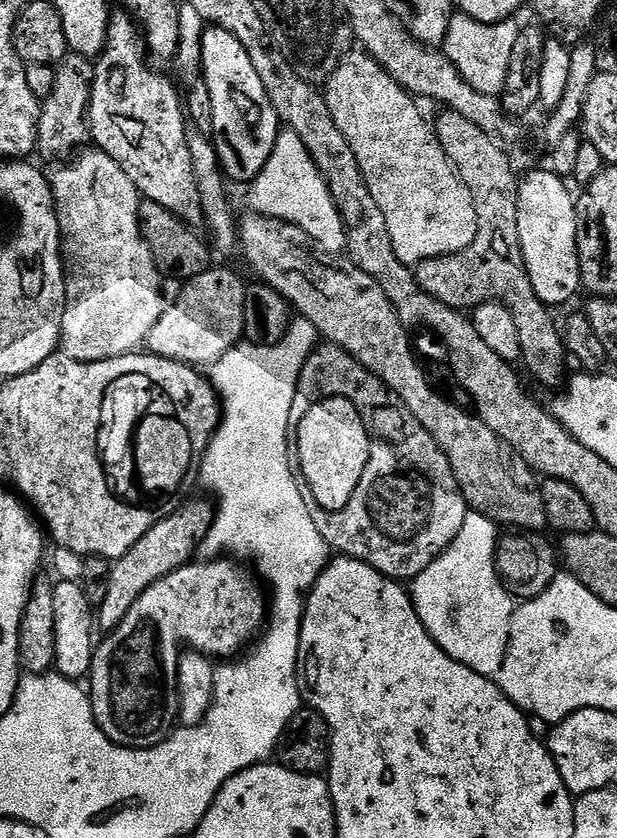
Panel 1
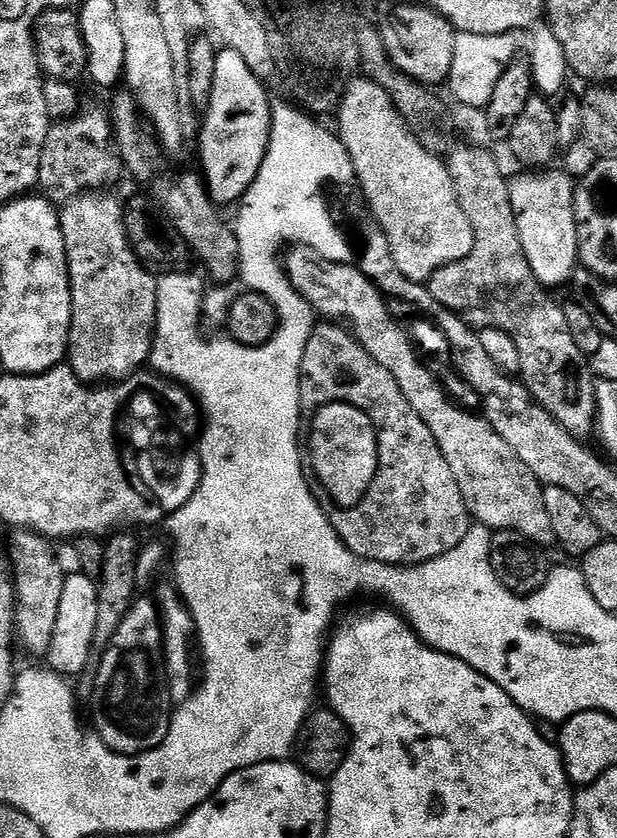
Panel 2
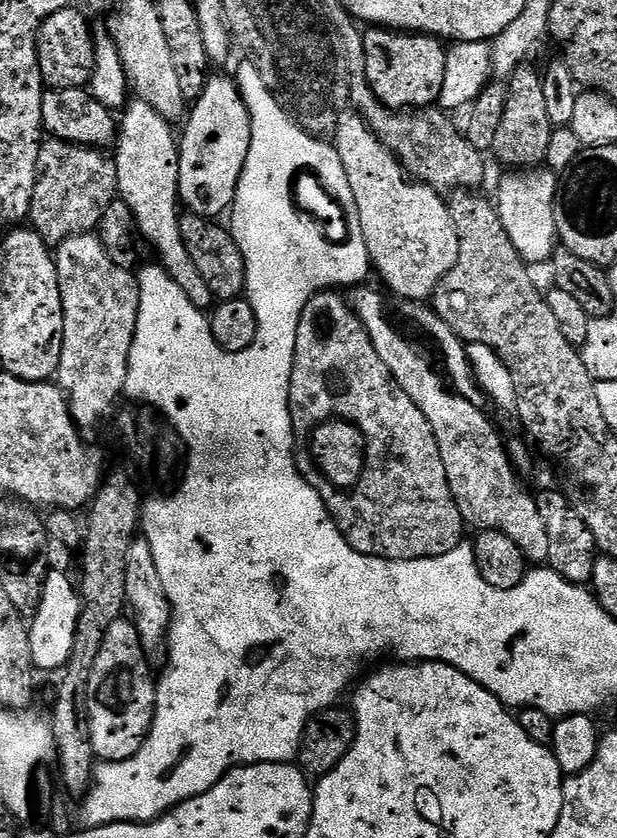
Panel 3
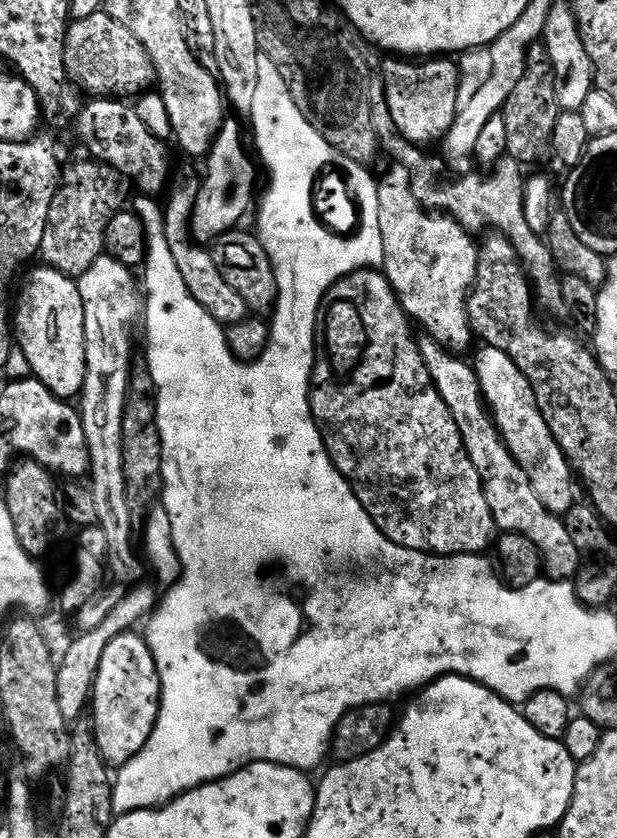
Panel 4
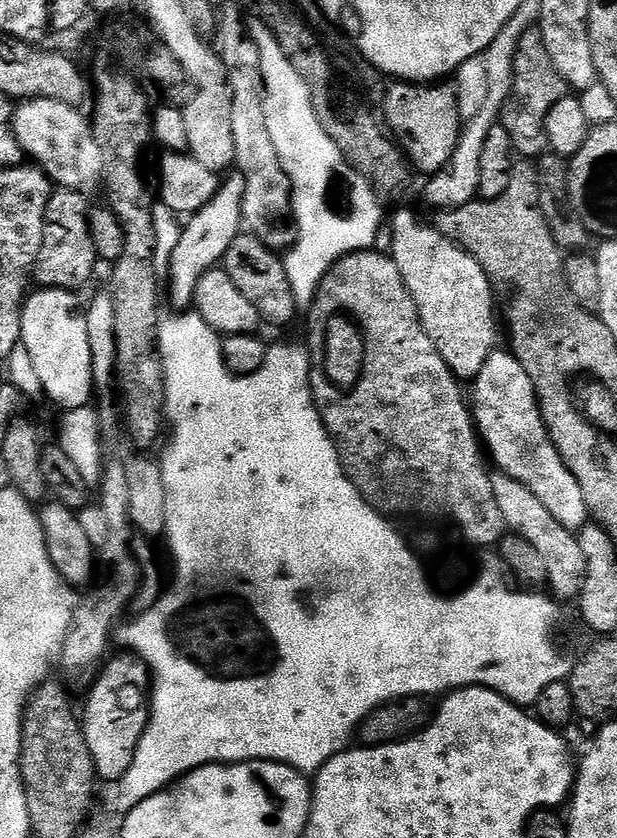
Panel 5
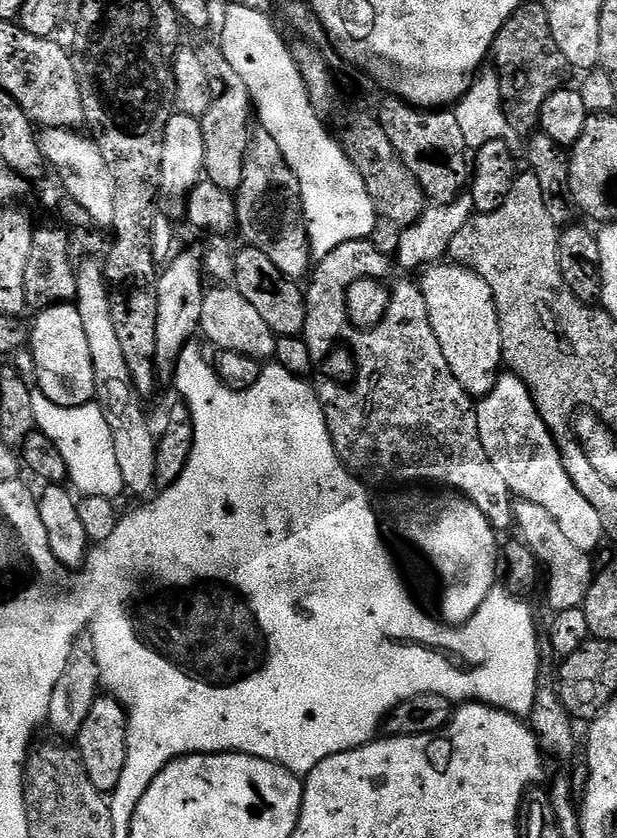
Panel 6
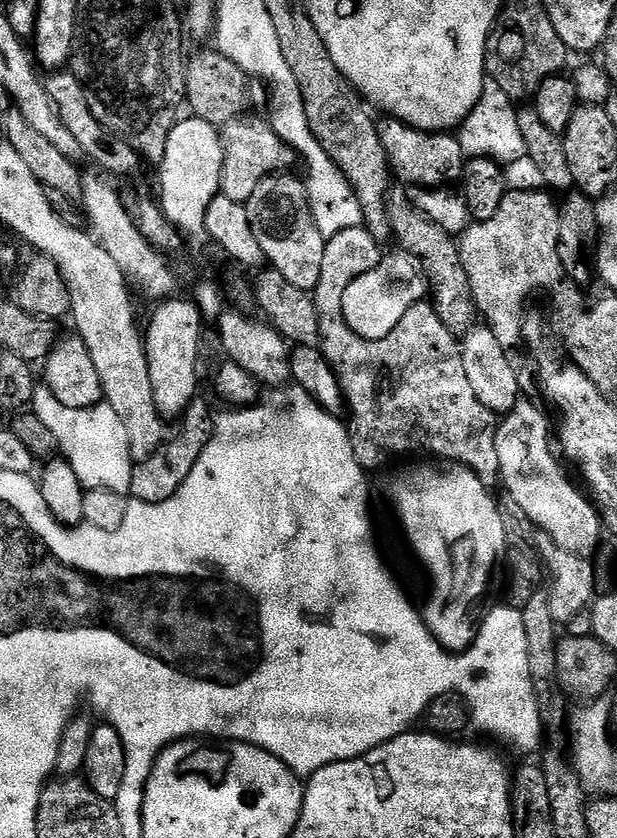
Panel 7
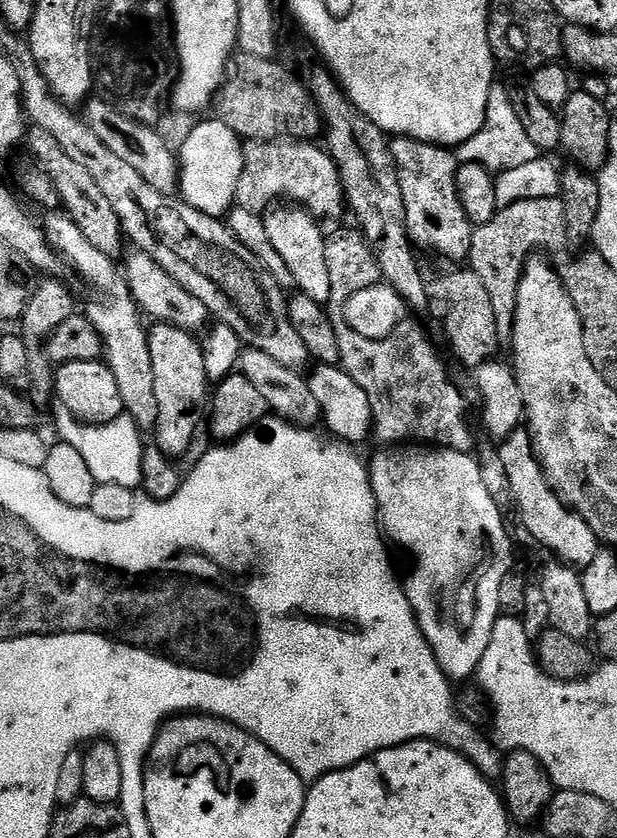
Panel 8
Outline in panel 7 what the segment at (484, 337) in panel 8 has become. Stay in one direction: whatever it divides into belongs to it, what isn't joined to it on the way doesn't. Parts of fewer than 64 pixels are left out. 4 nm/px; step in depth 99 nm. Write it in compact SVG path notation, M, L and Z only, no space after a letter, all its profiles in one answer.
M396 186L388 193L388 226L391 235L403 251L416 257L424 266L430 281L430 300L436 309L441 324L453 334L463 334L473 327L478 313L472 298L471 284L459 257L457 241L446 230L442 230L427 216L412 205L412 199L403 187Z

